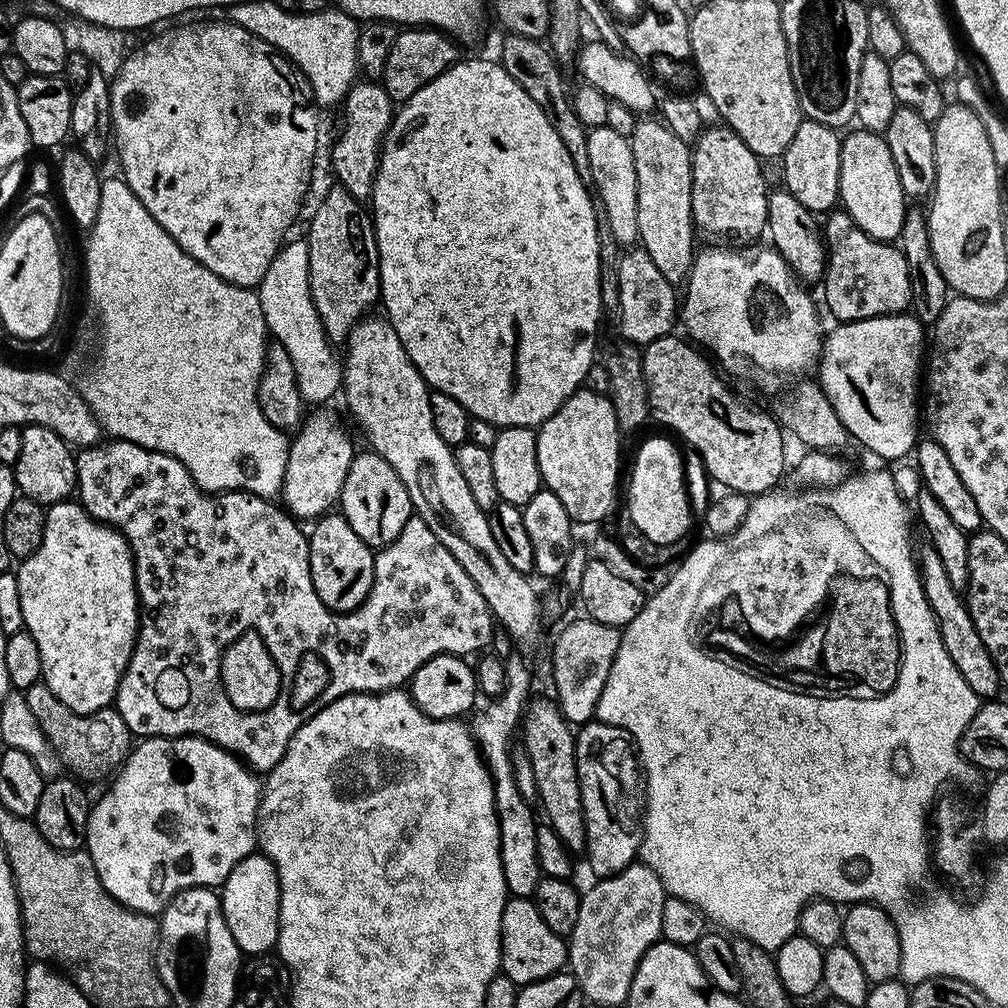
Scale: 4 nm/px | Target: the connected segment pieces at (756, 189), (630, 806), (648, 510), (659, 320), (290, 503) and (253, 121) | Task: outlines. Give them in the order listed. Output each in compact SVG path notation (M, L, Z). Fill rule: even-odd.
M727 126L719 127L705 127L701 131L695 145L692 155L692 168L693 168L693 206L692 206L692 222L695 227L705 232L708 236L713 236L713 241L716 242L728 242L724 240L748 240L744 242L756 242L756 240L761 235L765 235L766 229L768 227L768 194L770 191L770 185L764 181L764 172L760 169L760 164L762 164L761 157L753 154L750 150L750 146L746 146L746 142L742 142L742 138L738 138L738 134L734 134L731 128Z
M593 718L579 725L575 733L578 782L581 786L581 802L585 820L586 855L592 867L593 877L603 878L619 874L631 864L637 863L642 852L642 804L636 801L636 788L628 775L638 768L638 752L628 732L613 724Z
M664 436L650 437L636 452L636 465L628 484L628 516L652 544L672 544L682 539L692 524L692 508L684 489L684 460Z
M632 246L620 257L618 290L621 291L621 326L619 335L633 346L643 346L669 335L678 324L678 292L654 266L641 246Z
M332 412L305 415L294 435L288 446L282 504L293 517L312 522L325 515L331 509L328 508L331 504L333 507L339 501L346 474L350 470L354 447L343 422Z
M227 19L212 20L209 24L184 24L181 28L172 28L169 32L164 32L161 36L156 36L153 40L145 42L141 48L133 47L128 53L128 57L122 62L122 70L118 70L116 76L111 77L110 87L112 89L112 136L114 137L114 152L120 155L120 168L125 183L128 184L130 190L138 196L138 201L153 215L154 221L166 230L166 233L186 252L187 255L194 257L202 266L212 271L218 278L224 279L226 282L236 284L240 288L255 289L263 280L266 270L270 266L270 262L280 251L285 243L288 231L292 228L292 223L296 220L296 215L300 212L300 207L304 204L304 195L308 192L308 183L312 180L312 163L316 160L316 112L317 105L313 101L310 82L307 81L303 73L300 72L291 60L283 53L272 46L269 42L264 42L260 38L256 38L254 34L250 34L249 30L244 30L242 26L238 26L229 22Z

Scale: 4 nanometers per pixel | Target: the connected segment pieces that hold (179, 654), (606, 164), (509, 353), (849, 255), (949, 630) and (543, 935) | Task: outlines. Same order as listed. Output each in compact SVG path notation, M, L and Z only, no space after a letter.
M112 438L108 442L99 442L76 452L76 483L79 503L101 524L121 532L128 549L132 551L136 598L140 602L140 630L136 633L136 645L130 662L120 679L114 707L133 737L200 736L240 757L251 771L267 774L288 753L290 738L294 738L303 724L314 718L314 714L322 711L327 704L343 696L351 696L353 692L391 692L407 685L415 672L436 655L468 658L471 652L483 653L491 645L494 617L486 606L486 598L478 594L478 586L470 582L470 574L458 566L458 558L454 558L454 554L450 554L450 550L438 542L434 530L430 530L421 516L412 515L406 526L402 526L402 534L375 553L374 582L368 597L353 612L332 612L315 592L305 529L303 532L299 528L301 525L279 503L249 492L205 492L178 458L143 448L132 441Z
M607 127L593 128L587 133L587 153L590 156L590 174L593 175L594 196L606 208L607 235L617 240L620 246L632 246L639 241L637 209L638 179L634 168L634 154L630 139Z
M495 59L492 60L464 60L452 65L446 69L434 82L422 86L418 94L414 94L410 99L403 101L404 108L395 113L388 132L383 138L383 145L379 154L379 164L376 168L376 178L373 182L372 193L370 197L370 215L372 217L372 228L376 231L376 245L378 246L378 258L380 259L380 300L382 308L386 313L386 319L389 324L394 326L402 346L406 346L406 354L414 362L414 366L424 375L424 380L435 391L450 394L466 410L472 413L473 417L478 420L490 420L499 422L501 425L527 425L536 426L541 422L551 418L557 410L563 406L564 401L581 387L580 384L588 376L588 371L592 368L592 359L596 356L596 328L601 327L601 311L599 302L599 226L595 220L594 206L592 205L593 193L589 188L583 185L582 179L578 176L578 171L574 168L570 154L566 152L565 146L558 138L558 133L550 126L546 120L546 115L539 109L538 103L530 98L526 90L522 88L506 72L502 64Z
M843 210L827 213L822 224L822 239L826 245L826 271L822 277L824 300L832 311L833 321L865 320L871 316L894 316L903 313L912 302L912 283L908 263L899 247L887 240L875 240L866 234Z
M924 546L918 552L918 567L920 570L920 581L924 587L926 600L930 602L930 610L936 615L938 630L942 634L942 646L946 646L946 654L950 654L950 662L958 666L958 674L966 678L966 686L974 690L974 694L981 698L995 697L996 691L1002 688L1000 675L996 669L994 658L990 658L990 650L982 642L982 634L974 626L974 622L968 613L965 597L956 591L950 584L949 575L946 574L942 561L938 554L930 546Z
M511 897L503 910L500 935L500 963L503 975L518 986L532 984L563 971L568 961L567 941L550 930L529 897Z

